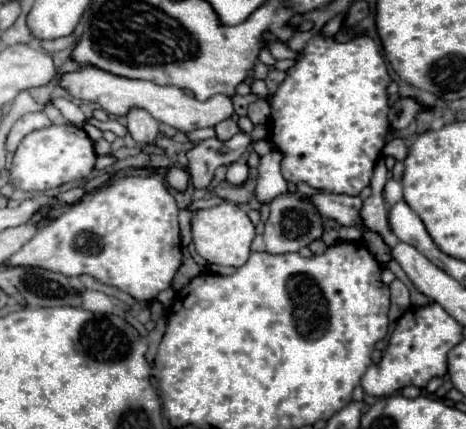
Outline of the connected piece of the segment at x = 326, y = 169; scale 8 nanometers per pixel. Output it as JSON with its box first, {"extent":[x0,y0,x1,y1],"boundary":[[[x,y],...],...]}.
{"extent":[271,36,391,196],"boundary":[[[315,36],[301,50],[297,66],[287,70],[287,78],[279,86],[271,102],[271,142],[283,152],[281,172],[289,182],[307,182],[313,188],[357,196],[373,176],[373,166],[389,132],[387,122],[387,84],[391,82],[383,56],[375,42],[357,36],[351,42],[337,44],[331,38]]]}

